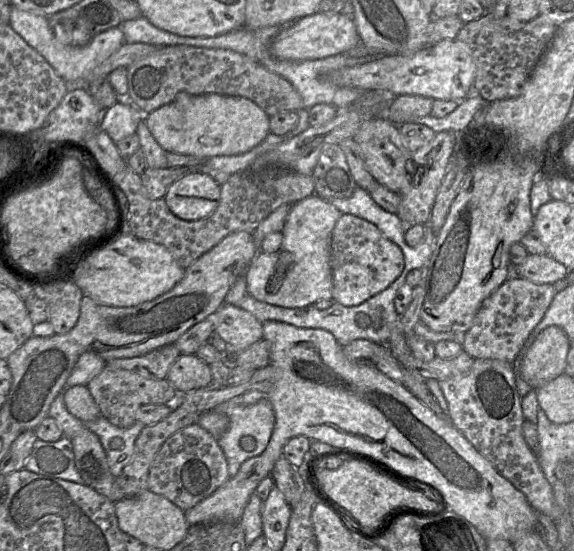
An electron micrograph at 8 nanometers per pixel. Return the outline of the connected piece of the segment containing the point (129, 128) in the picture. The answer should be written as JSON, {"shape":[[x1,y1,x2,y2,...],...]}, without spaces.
{"shape":[[119,100,102,113,99,128,115,142,135,134,144,114,126,100]]}

